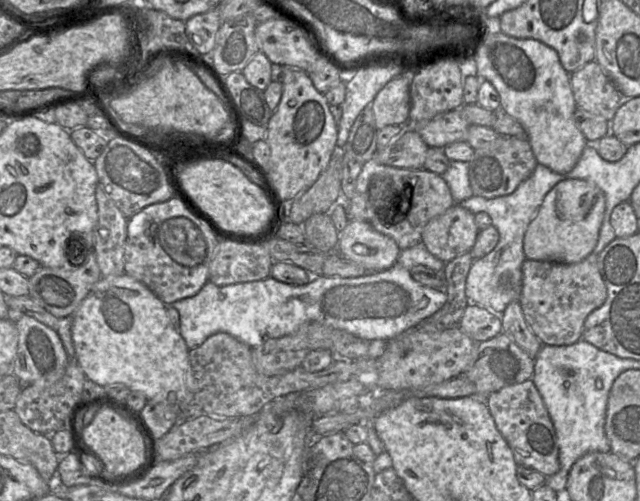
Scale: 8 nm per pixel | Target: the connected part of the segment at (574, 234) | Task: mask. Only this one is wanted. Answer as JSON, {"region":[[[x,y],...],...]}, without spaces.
{"region":[[[565,179],[544,197],[537,216],[530,222],[523,240],[526,259],[575,264],[592,253],[604,218],[605,196],[593,182]]]}

